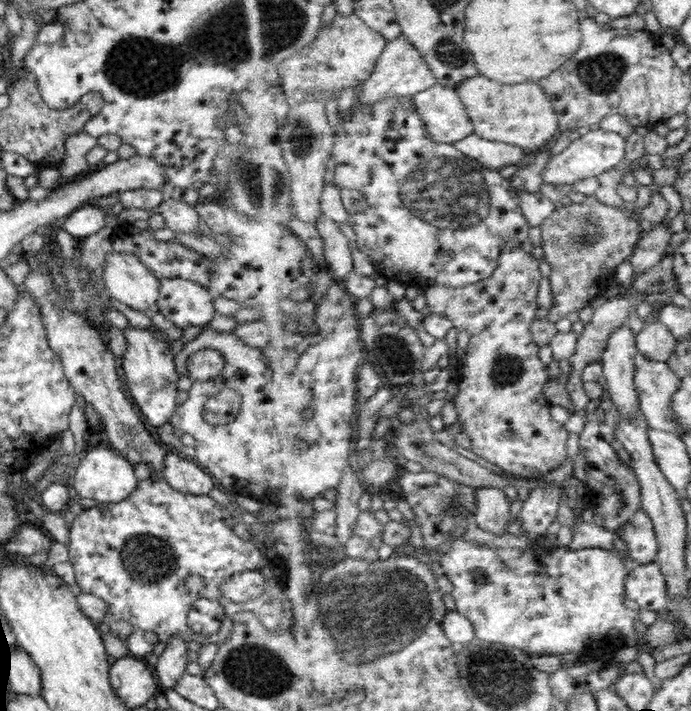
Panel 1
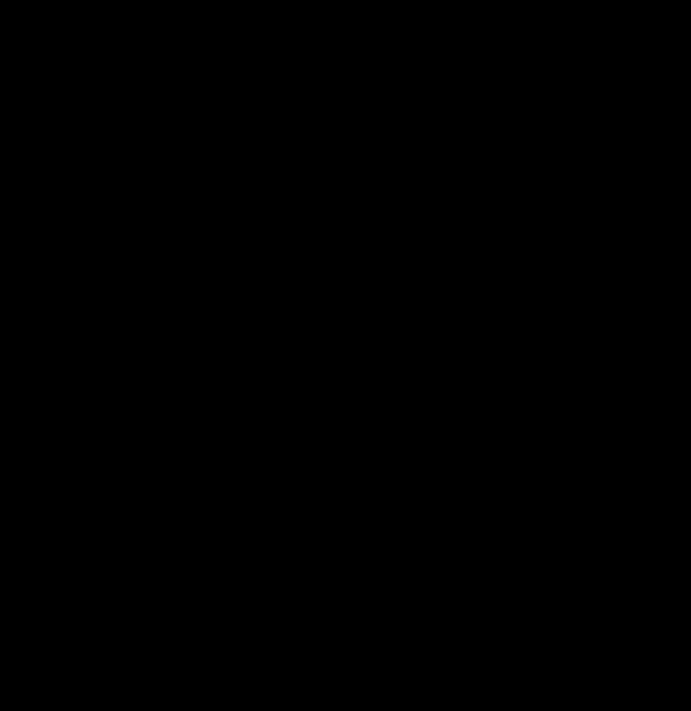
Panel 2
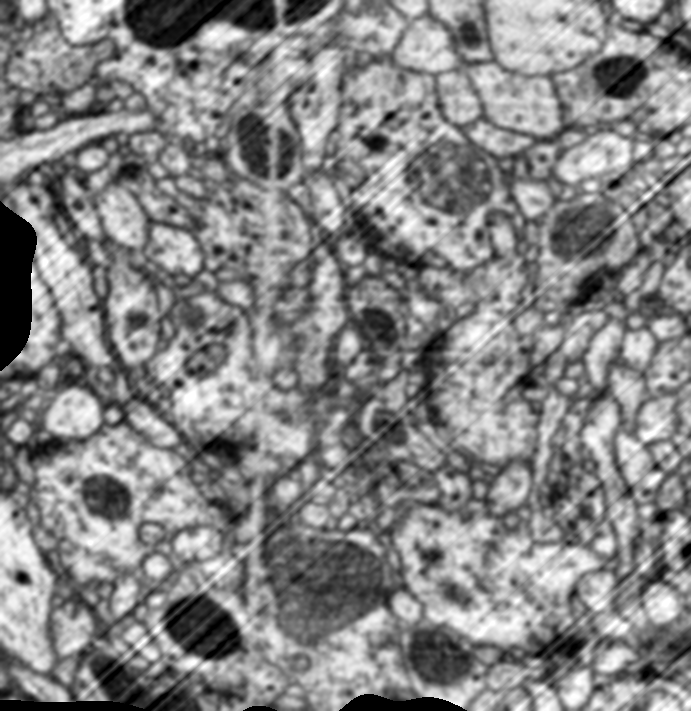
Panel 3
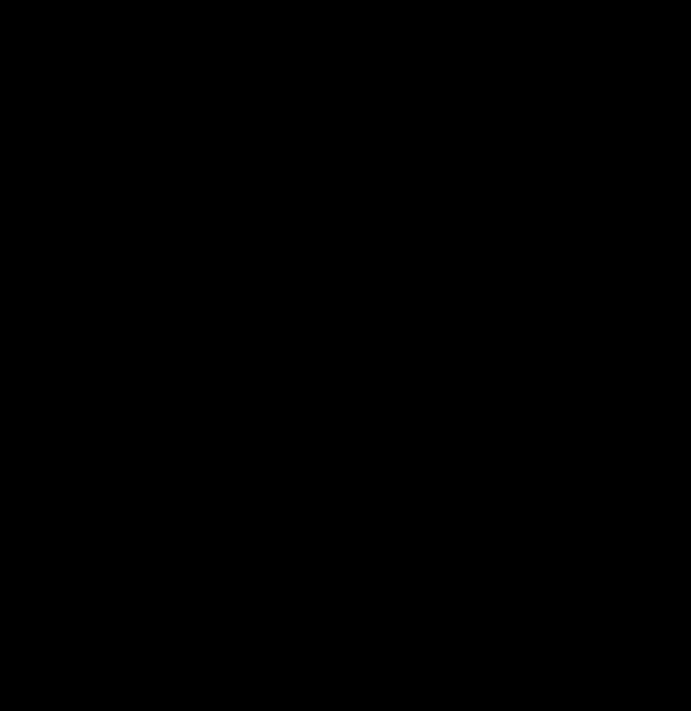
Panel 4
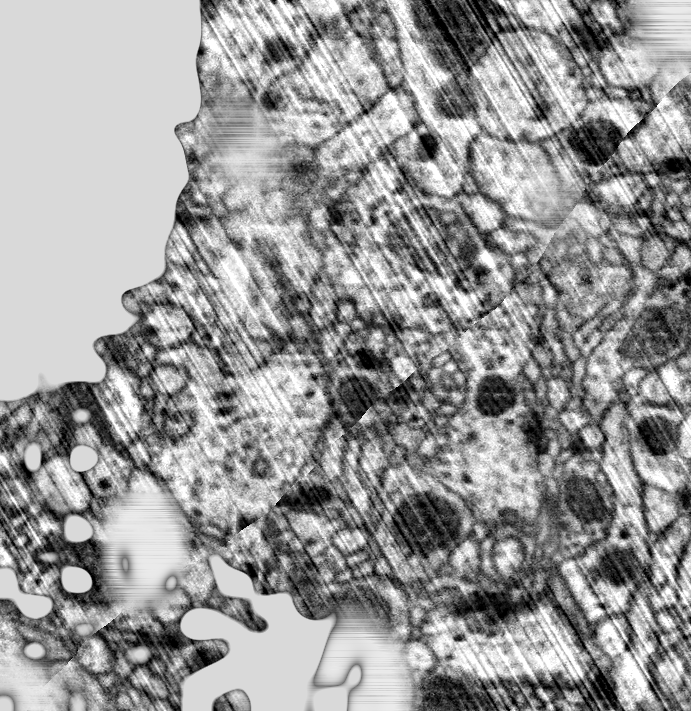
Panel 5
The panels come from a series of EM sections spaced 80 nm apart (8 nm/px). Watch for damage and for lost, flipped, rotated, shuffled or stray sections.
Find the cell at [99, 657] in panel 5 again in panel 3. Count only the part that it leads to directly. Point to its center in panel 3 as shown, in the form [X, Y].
[71, 626]

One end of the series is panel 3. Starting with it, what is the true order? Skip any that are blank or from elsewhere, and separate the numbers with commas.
3, 1, 5

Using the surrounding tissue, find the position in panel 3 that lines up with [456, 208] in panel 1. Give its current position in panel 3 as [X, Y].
[459, 193]

